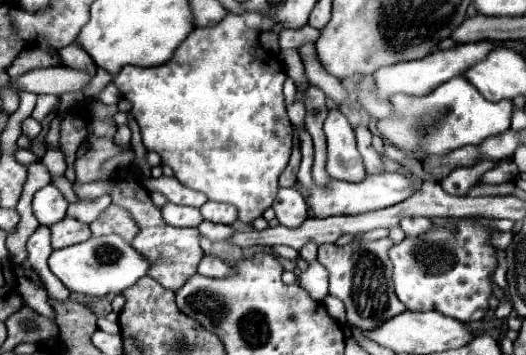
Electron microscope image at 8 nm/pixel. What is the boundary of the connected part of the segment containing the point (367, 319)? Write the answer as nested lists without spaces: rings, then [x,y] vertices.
[[[354,238],[346,246],[322,244],[318,248],[318,262],[330,274],[330,294],[344,302],[348,324],[358,326],[362,330],[374,330],[378,328],[378,324],[384,324],[384,320],[390,320],[402,310],[406,310],[404,304],[394,294],[392,264],[388,260],[390,246],[392,246],[390,238],[368,242]]]

